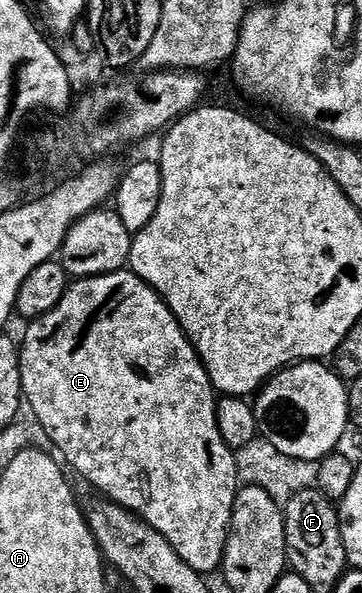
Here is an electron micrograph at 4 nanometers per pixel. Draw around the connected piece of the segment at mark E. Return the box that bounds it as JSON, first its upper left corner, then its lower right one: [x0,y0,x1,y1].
[19,271,241,575]

